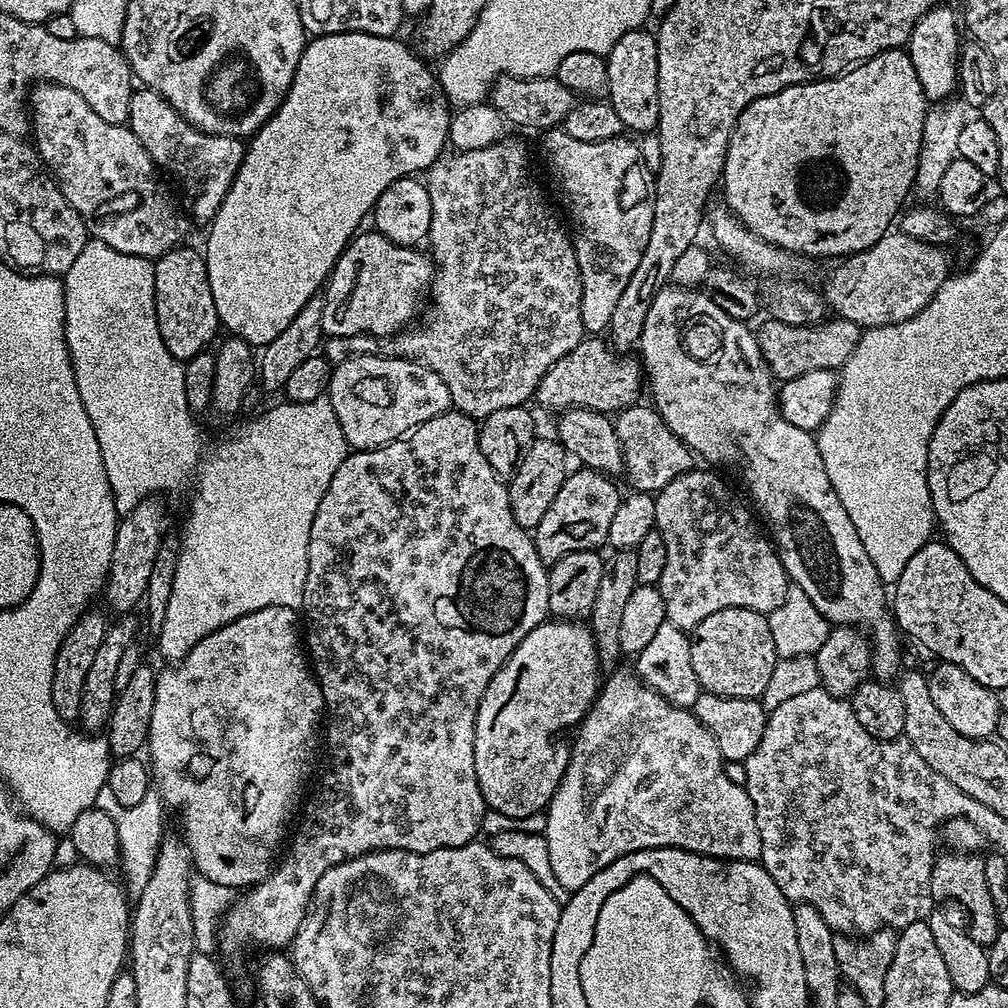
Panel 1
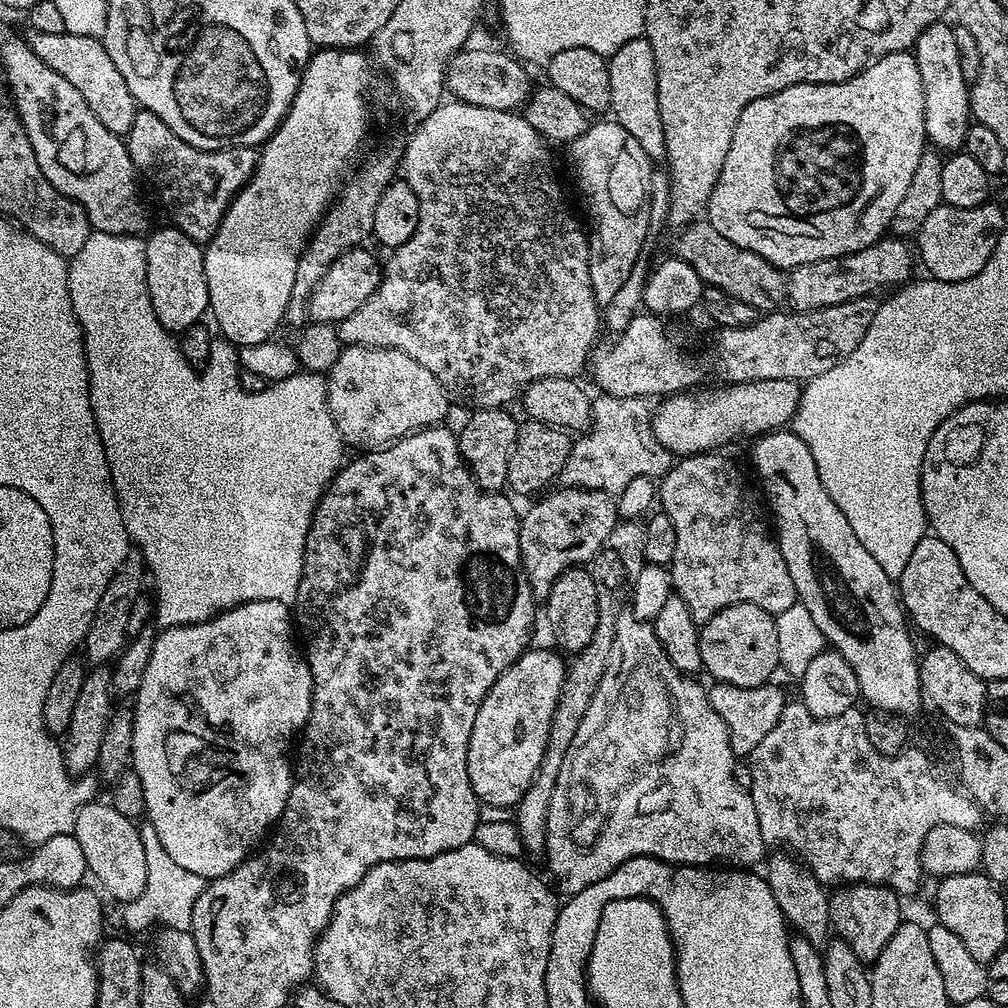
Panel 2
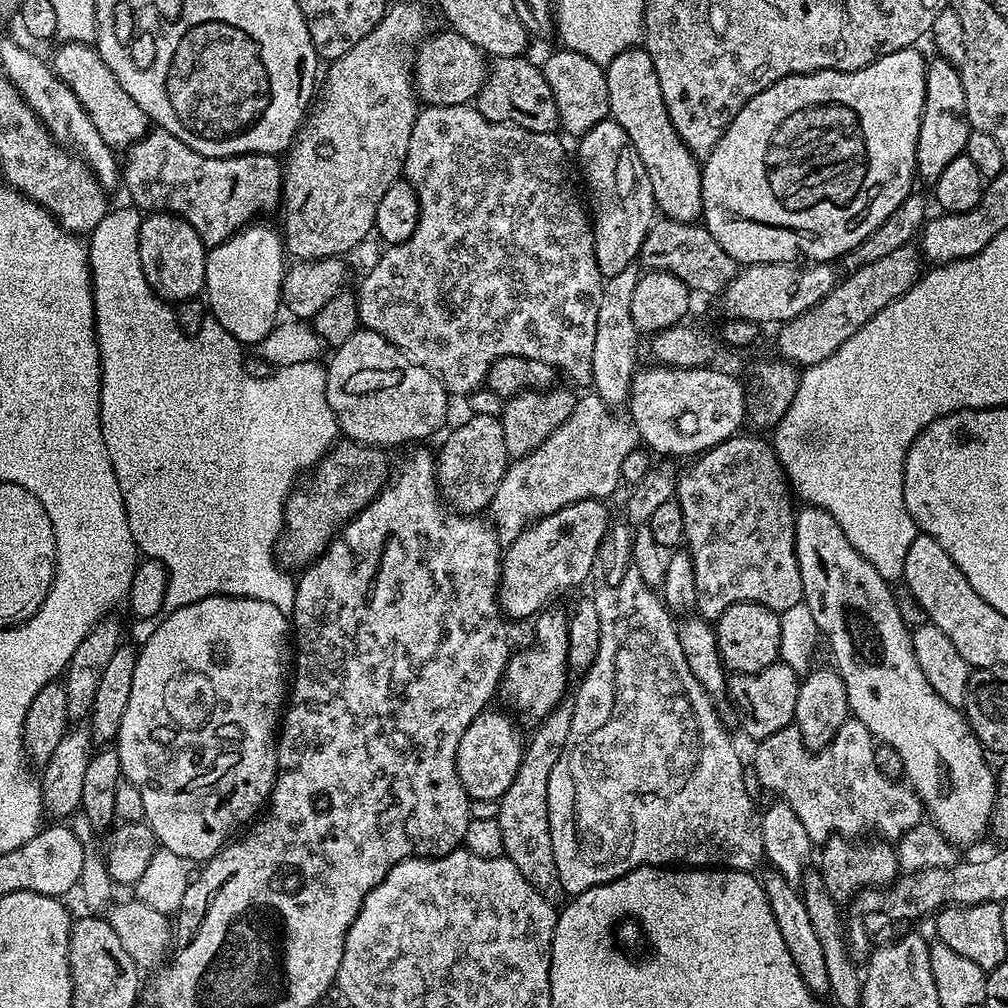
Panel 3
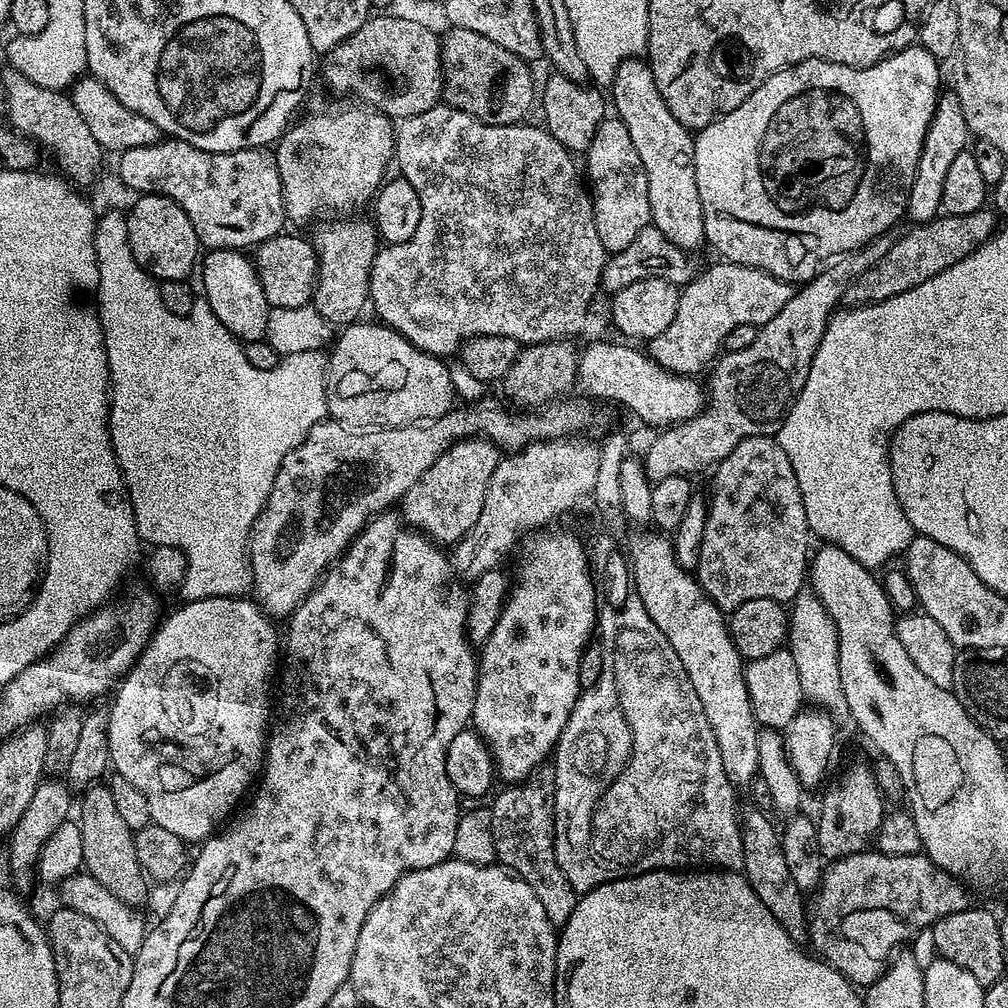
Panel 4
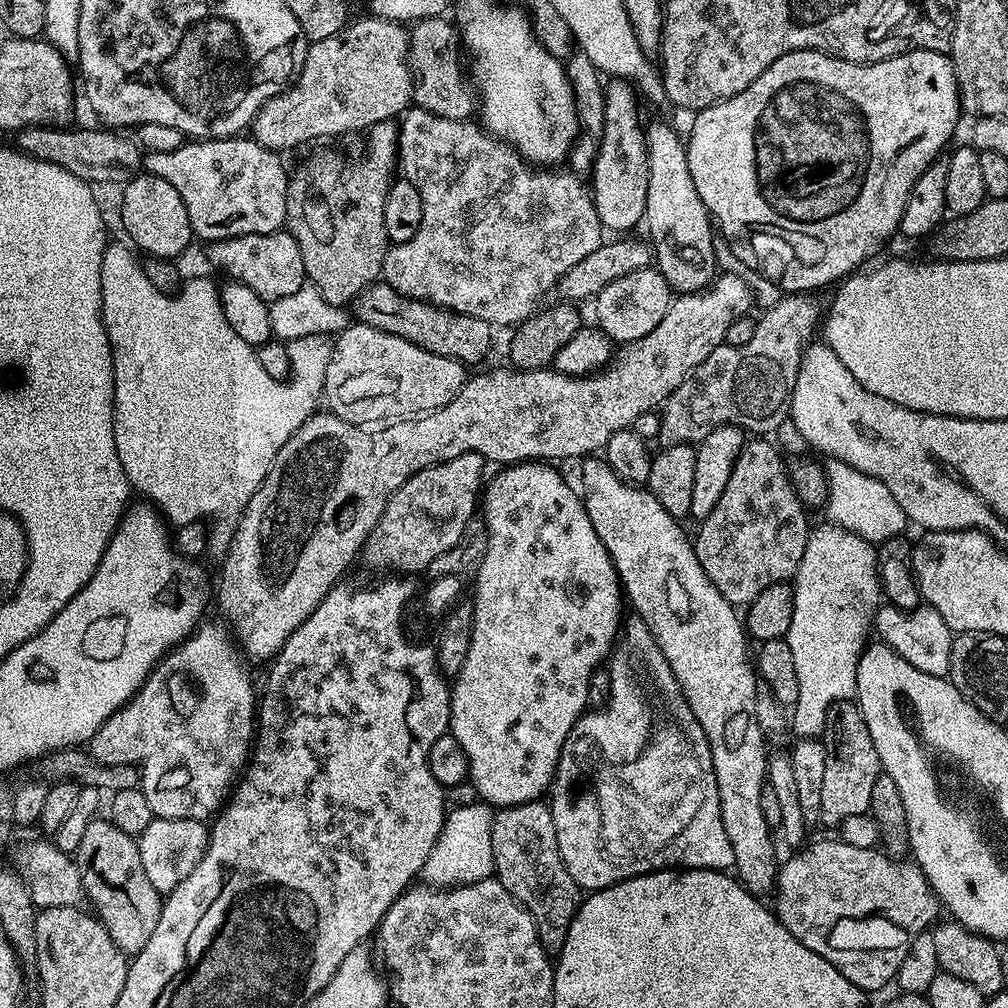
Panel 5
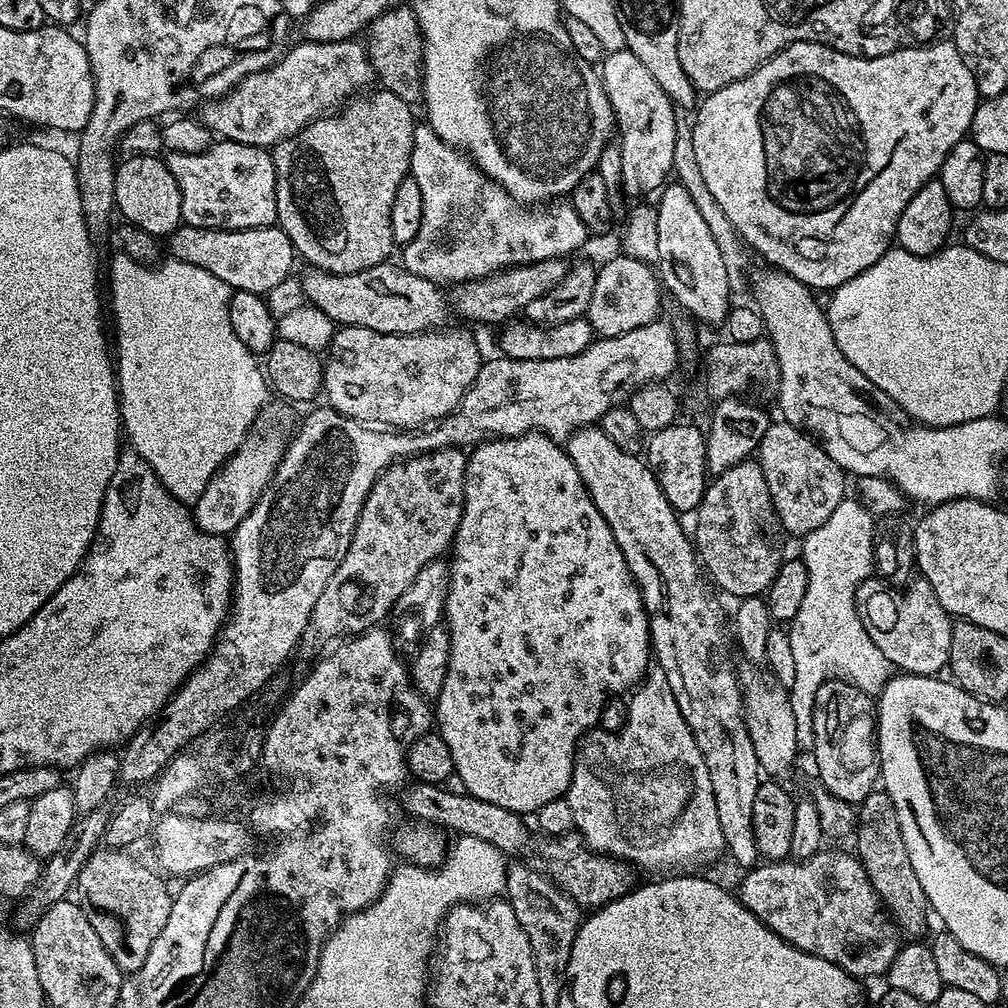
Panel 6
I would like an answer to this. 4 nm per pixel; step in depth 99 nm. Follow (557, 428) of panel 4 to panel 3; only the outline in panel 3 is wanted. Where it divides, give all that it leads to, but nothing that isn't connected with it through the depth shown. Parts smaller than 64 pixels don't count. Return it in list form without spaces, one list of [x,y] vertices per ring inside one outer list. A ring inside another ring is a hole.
[[[341,439],[339,442],[333,443],[327,454],[320,459],[319,464],[311,469],[309,476],[312,477],[304,485],[301,483],[299,486],[293,487],[288,494],[288,501],[284,503],[284,530],[274,549],[279,563],[285,569],[300,570],[311,564],[328,547],[329,540],[379,494],[381,488],[390,479],[388,456],[384,452],[387,451],[380,446],[357,444],[354,440]]]

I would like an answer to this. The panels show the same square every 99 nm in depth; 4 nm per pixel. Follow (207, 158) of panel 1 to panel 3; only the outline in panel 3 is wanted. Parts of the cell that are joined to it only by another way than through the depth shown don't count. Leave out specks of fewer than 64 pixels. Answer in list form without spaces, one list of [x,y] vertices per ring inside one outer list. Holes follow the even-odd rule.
[[[149,130],[138,142],[127,145],[126,152],[122,184],[128,187],[129,201],[148,214],[170,212],[180,216],[194,226],[206,246],[224,244],[241,228],[251,225],[259,212],[270,211],[282,200],[282,164],[272,154],[203,156],[163,130]]]

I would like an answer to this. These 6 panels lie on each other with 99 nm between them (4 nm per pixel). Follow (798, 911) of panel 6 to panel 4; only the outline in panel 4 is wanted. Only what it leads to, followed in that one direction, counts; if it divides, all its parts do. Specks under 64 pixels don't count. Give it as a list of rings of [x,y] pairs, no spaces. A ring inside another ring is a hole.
[[[865,850],[843,860],[833,860],[825,867],[806,916],[811,951],[831,968],[837,968],[854,986],[873,984],[885,968],[862,966],[858,952],[846,952],[846,942],[842,942],[842,936],[836,936],[836,928],[844,918],[856,912],[884,910],[890,912],[894,920],[900,920],[902,928],[913,937],[924,928],[931,928],[945,914],[966,910],[970,906],[968,895],[969,889],[961,881],[948,875],[923,854],[888,856],[877,850]]]

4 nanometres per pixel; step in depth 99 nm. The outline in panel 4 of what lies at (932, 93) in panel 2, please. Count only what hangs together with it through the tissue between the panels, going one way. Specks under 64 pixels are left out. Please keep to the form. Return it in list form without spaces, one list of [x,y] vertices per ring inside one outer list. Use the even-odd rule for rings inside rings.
[[[954,94],[941,95],[936,102],[936,109],[930,118],[930,126],[926,130],[926,138],[922,142],[922,154],[918,158],[918,170],[914,178],[914,186],[910,186],[907,219],[912,219],[913,225],[929,224],[941,215],[942,186],[946,183],[946,174],[954,158],[969,147],[970,133],[966,126],[966,114],[962,114],[962,106]]]

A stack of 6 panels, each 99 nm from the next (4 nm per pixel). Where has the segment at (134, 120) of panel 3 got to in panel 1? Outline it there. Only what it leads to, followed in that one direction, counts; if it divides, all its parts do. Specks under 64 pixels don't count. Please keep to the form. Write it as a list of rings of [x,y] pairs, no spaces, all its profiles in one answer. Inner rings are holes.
[[[20,20],[20,28],[26,25],[28,32],[24,32],[24,40],[20,40],[24,48],[16,48],[20,56],[12,60],[12,72],[16,72],[16,76],[37,76],[37,81],[66,86],[86,98],[90,110],[94,110],[98,118],[106,118],[111,124],[127,125],[134,91],[133,76],[92,76],[92,38],[82,35],[73,40],[54,38],[44,24],[28,24]]]

